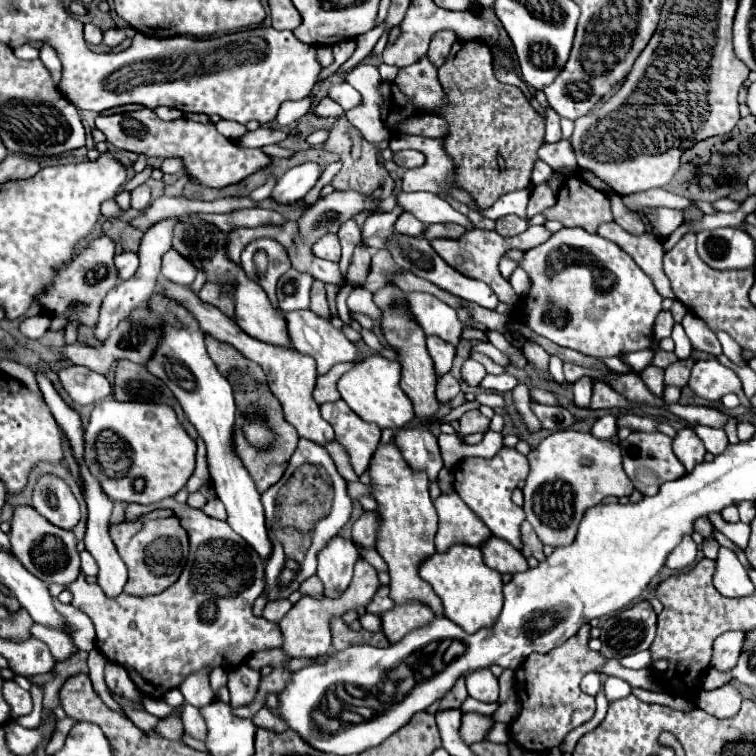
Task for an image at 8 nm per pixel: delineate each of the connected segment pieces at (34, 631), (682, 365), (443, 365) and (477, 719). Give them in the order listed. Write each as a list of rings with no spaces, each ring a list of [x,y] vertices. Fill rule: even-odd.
[[[33,624],[31,626],[31,636],[43,640],[49,646],[51,654],[55,656],[55,662],[63,662],[77,652],[77,646],[73,644],[71,636],[67,636],[65,632],[55,632],[53,628],[43,628],[39,624]]]
[[[689,356],[685,360],[677,360],[675,364],[671,364],[669,368],[665,368],[665,384],[673,384],[673,386],[687,386],[689,376],[691,376],[691,368],[695,364],[695,356]]]
[[[429,336],[427,338],[427,348],[429,348],[429,354],[435,362],[435,374],[437,376],[447,374],[451,370],[451,364],[453,364],[455,350],[445,340],[439,340],[439,336]]]
[[[465,712],[463,714],[461,736],[469,746],[475,744],[475,742],[483,742],[491,728],[493,728],[491,716],[483,716],[483,714],[477,714],[477,712]]]

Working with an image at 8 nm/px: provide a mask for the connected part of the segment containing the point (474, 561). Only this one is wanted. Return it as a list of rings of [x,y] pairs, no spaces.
[[[453,544],[447,552],[435,552],[421,562],[419,576],[427,580],[441,598],[443,614],[459,624],[467,634],[475,634],[479,628],[491,626],[503,608],[501,574],[483,562],[479,548]]]

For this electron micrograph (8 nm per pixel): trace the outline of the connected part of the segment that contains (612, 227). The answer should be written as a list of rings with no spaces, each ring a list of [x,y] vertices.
[[[615,222],[599,224],[597,234],[607,238],[607,240],[611,240],[611,242],[615,242],[619,248],[623,248],[643,268],[643,272],[647,272],[653,278],[655,288],[657,288],[657,292],[663,298],[675,300],[673,290],[669,286],[669,280],[667,280],[667,276],[663,272],[663,248],[661,248],[661,240],[657,240],[649,232],[641,234],[641,236],[635,236],[635,234],[623,230]]]

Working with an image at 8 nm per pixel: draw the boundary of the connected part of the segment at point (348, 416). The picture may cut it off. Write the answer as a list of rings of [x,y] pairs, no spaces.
[[[343,400],[323,404],[321,416],[333,426],[335,440],[347,450],[355,474],[361,476],[369,468],[371,456],[381,440],[381,430],[361,420]]]

